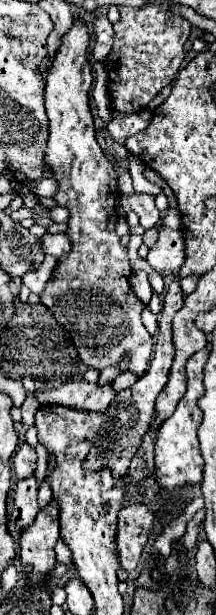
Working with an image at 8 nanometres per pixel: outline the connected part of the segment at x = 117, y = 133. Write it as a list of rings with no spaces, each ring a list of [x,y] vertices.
[[[112,111],[112,121],[108,123],[106,129],[116,143],[124,145],[126,137],[144,131],[150,125],[150,119],[152,119],[150,111],[140,111],[130,115],[116,115],[116,111]]]

